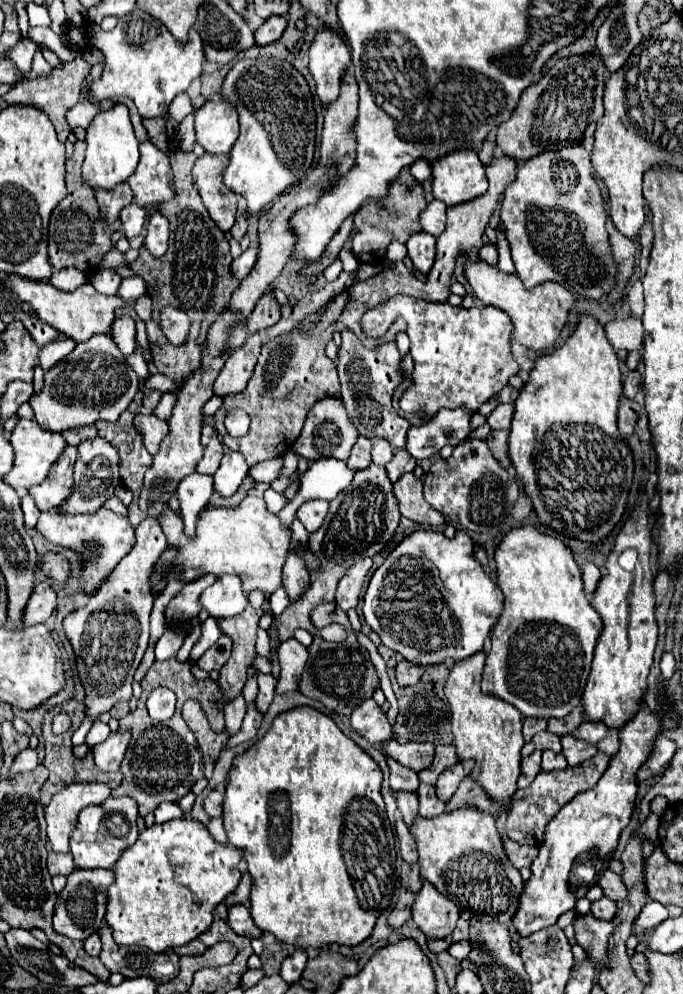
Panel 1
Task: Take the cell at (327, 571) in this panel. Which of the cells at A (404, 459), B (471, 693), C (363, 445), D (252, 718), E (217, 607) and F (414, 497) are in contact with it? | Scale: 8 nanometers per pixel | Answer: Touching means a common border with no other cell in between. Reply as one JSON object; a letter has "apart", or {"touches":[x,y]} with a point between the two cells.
{"A":{"touches":[387,474]},"B":"apart","C":{"touches":[365,468]},"D":"apart","E":"apart","F":{"touches":[396,499]}}

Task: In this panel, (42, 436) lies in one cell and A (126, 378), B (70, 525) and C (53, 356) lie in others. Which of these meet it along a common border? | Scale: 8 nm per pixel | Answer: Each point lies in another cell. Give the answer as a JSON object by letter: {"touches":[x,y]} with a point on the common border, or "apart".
{"A":{"touches":[45,428]},"B":"apart","C":"apart"}

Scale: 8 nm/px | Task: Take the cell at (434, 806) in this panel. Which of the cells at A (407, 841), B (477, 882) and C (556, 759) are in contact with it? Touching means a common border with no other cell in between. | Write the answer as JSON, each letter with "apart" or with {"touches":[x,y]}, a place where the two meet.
{"A":"apart","B":{"touches":[431,817]},"C":"apart"}

